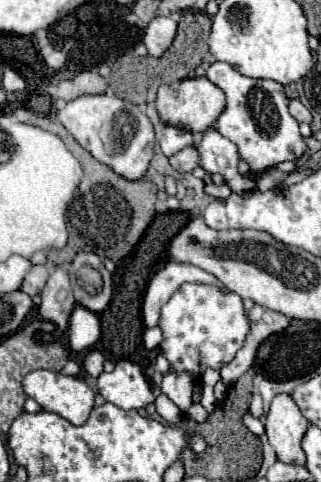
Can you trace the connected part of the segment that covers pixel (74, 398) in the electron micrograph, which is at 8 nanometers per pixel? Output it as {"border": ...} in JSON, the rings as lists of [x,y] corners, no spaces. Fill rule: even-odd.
{"border":[[[32,371],[22,383],[26,395],[38,401],[44,411],[56,413],[72,425],[88,421],[94,407],[94,391],[82,379],[56,371]]]}

